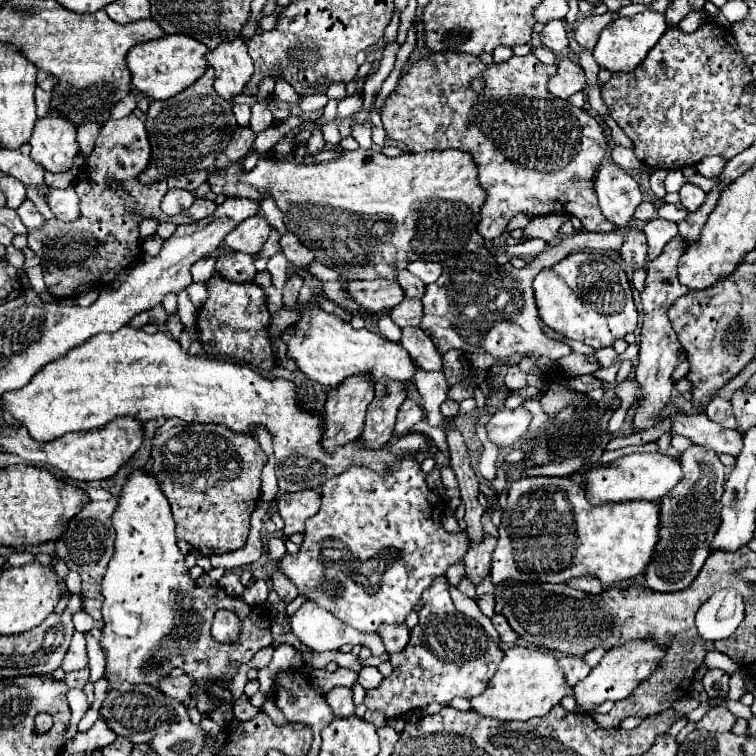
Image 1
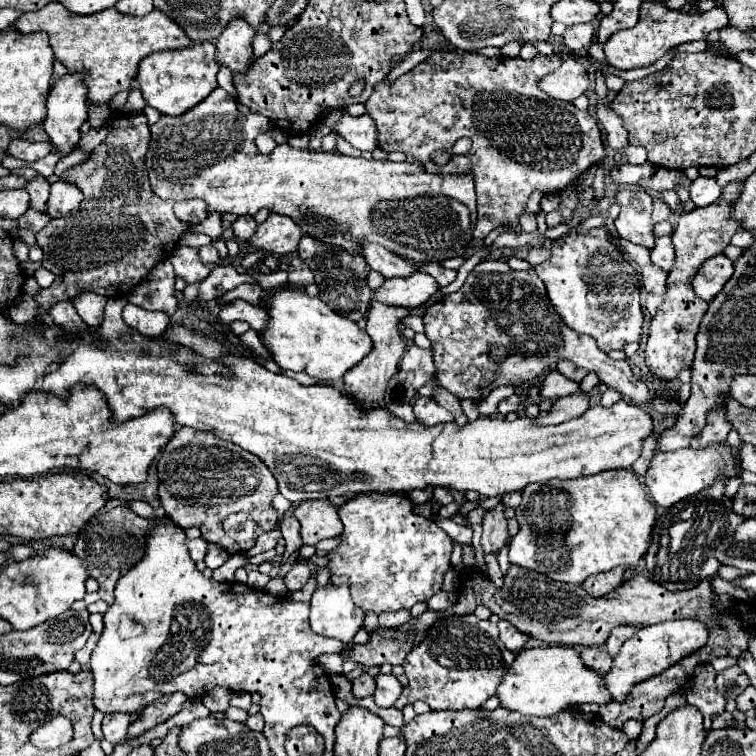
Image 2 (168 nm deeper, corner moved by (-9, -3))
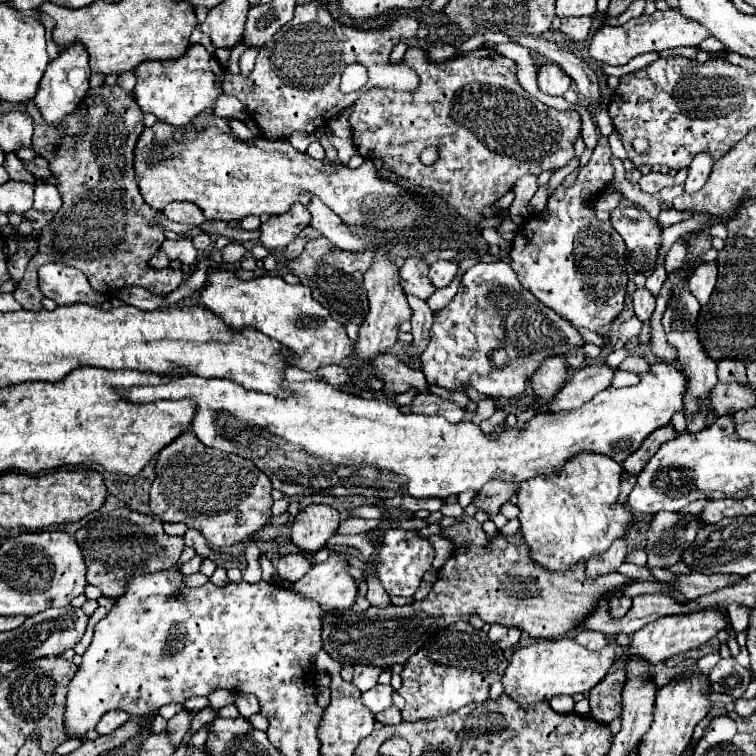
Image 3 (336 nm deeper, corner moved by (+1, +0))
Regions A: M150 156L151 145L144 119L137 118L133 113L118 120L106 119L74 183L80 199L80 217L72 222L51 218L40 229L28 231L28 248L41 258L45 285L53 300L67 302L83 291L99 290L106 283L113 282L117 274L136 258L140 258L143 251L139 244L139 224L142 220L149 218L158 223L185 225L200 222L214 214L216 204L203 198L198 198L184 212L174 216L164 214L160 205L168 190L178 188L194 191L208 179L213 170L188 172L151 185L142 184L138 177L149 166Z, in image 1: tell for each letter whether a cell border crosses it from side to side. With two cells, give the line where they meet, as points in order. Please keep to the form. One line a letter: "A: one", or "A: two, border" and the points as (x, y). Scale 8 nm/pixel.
A: one

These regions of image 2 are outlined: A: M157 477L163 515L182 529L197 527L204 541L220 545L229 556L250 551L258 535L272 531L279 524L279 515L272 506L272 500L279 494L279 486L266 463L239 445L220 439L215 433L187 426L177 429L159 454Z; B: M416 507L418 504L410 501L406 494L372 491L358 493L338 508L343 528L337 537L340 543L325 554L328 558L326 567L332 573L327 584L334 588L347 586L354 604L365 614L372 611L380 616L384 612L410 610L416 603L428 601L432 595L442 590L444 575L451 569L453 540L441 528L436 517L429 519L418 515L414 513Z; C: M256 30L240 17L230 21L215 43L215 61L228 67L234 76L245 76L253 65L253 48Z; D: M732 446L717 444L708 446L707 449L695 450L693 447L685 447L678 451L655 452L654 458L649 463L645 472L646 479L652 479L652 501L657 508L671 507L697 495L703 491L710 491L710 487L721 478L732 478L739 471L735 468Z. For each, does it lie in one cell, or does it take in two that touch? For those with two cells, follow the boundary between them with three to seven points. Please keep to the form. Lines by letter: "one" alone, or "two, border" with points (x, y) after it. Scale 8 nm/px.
A: one
B: one
C: one
D: one

